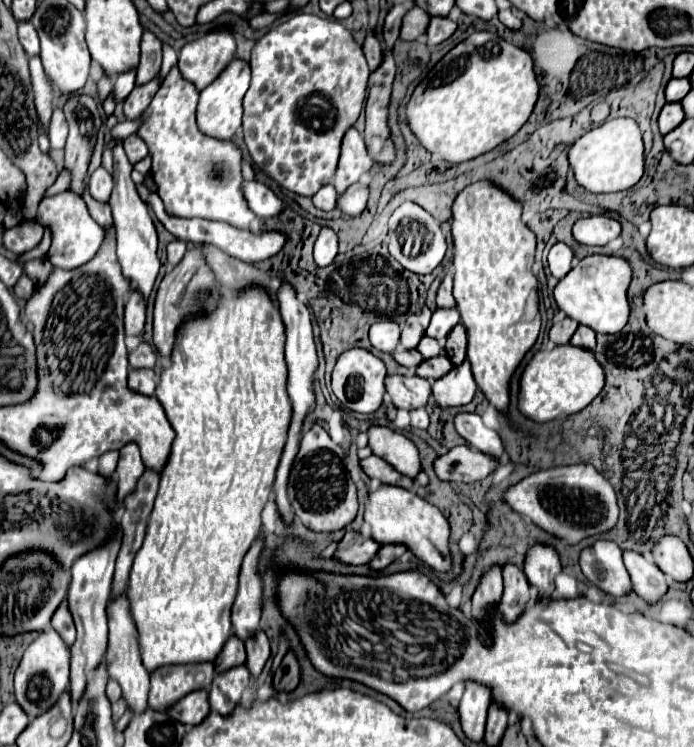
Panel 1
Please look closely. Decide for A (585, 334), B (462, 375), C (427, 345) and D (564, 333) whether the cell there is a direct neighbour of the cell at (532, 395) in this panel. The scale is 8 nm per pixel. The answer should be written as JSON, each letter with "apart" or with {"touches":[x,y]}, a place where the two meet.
{"A":{"touches":[580,348]},"B":"apart","C":"apart","D":{"touches":[560,344]}}

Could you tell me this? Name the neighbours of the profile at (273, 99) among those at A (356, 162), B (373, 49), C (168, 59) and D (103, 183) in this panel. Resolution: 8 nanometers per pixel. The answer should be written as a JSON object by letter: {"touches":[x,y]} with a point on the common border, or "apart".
{"A":{"touches":[340,150]},"B":{"touches":[365,57]},"C":"apart","D":"apart"}

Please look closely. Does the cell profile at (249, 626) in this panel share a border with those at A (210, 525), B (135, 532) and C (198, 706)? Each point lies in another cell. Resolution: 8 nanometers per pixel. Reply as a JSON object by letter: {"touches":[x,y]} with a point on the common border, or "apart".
{"A":{"touches":[237,587]},"B":"apart","C":"apart"}

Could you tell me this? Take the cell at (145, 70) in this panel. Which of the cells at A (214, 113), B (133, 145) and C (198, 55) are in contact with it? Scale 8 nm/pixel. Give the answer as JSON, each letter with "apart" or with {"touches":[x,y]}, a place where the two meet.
{"A":"apart","B":"apart","C":"apart"}

